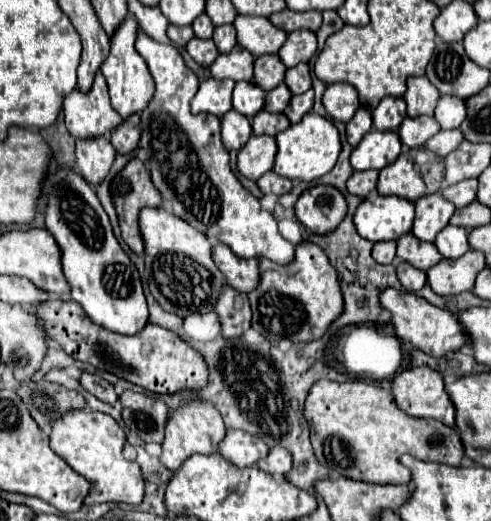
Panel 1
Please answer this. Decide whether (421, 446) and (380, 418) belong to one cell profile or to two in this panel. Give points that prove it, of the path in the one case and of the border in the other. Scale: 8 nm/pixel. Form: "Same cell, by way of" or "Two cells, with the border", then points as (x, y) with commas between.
Same cell, by way of (400, 435)

